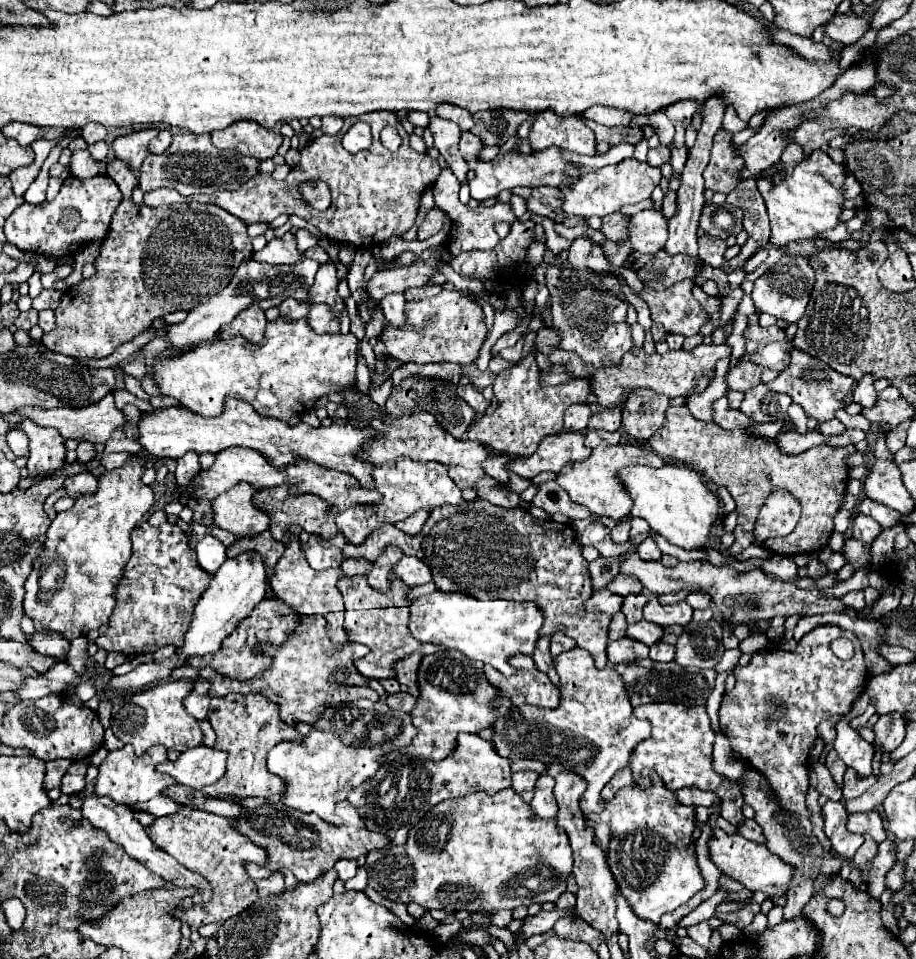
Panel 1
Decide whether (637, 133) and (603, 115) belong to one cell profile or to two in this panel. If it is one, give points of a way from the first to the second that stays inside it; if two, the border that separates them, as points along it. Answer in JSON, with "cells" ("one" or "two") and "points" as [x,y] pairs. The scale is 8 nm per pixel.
{"cells":"two","points":[[589,122],[593,121],[597,124],[609,128],[617,126],[621,127],[624,125],[629,127],[631,125]]}

